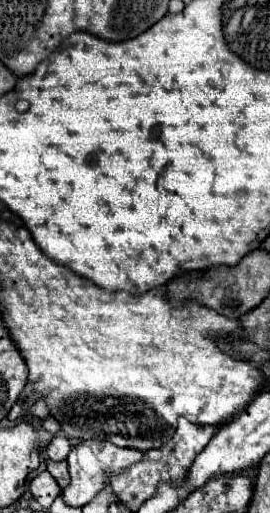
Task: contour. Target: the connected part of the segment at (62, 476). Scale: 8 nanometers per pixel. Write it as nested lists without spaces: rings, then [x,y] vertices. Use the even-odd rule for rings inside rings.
[[[48,460],[46,470],[56,478],[60,488],[66,488],[70,484],[70,474],[68,474],[68,464],[66,462],[52,462],[52,460]]]

